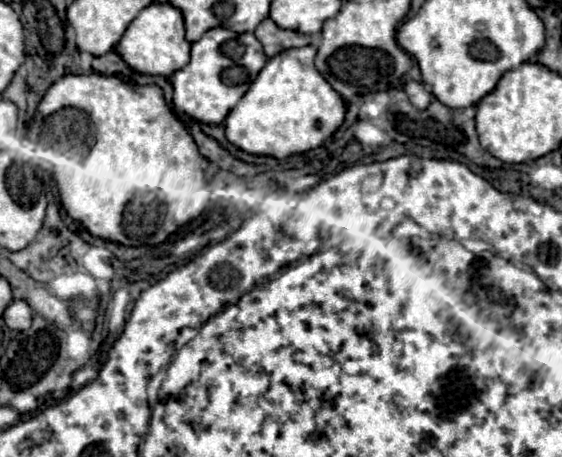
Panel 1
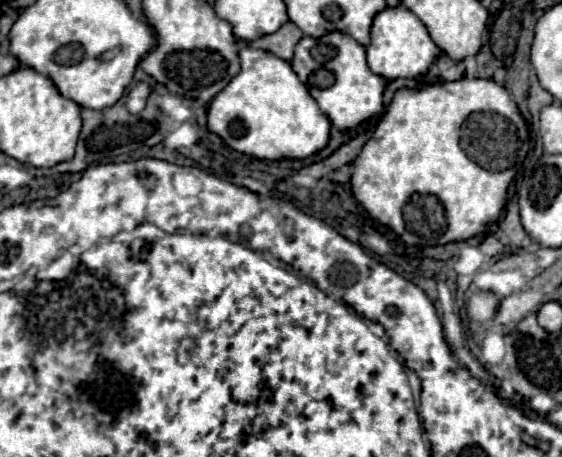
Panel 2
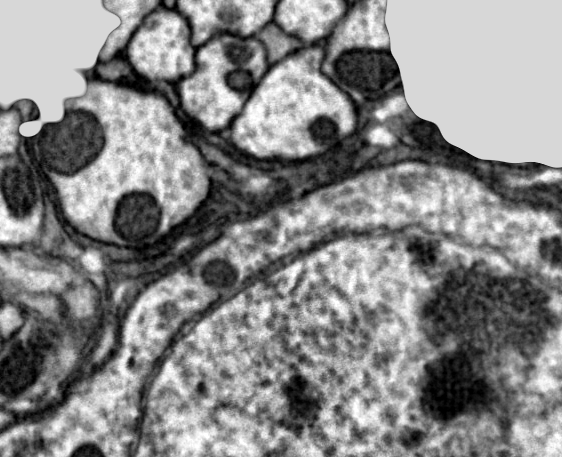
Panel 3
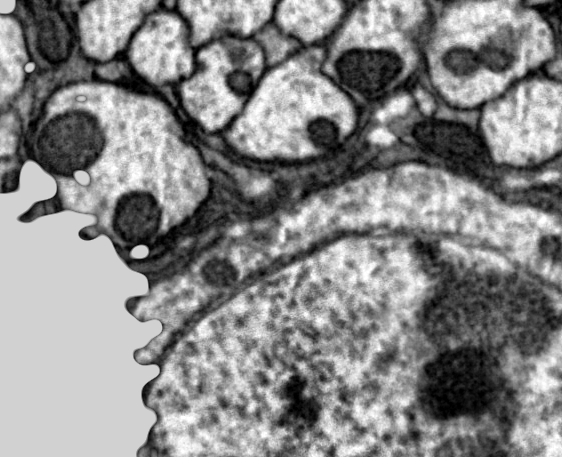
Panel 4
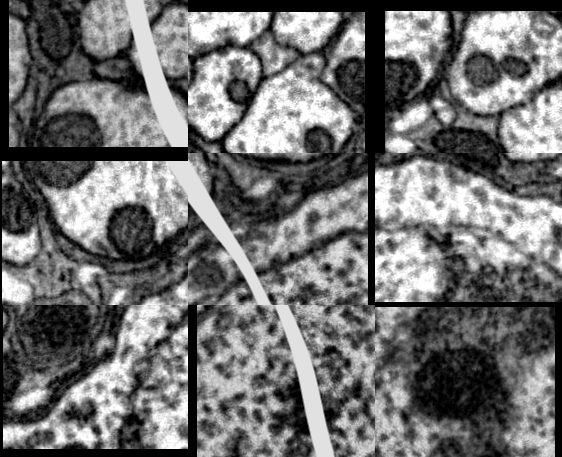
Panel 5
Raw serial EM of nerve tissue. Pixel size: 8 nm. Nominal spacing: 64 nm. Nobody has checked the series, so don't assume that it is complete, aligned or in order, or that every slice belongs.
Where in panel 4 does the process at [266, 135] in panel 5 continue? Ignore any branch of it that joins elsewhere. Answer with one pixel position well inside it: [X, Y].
[296, 115]

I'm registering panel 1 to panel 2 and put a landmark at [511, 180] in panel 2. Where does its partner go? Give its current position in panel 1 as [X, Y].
[56, 181]

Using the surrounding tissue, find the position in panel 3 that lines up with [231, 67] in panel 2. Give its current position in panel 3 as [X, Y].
[330, 67]

